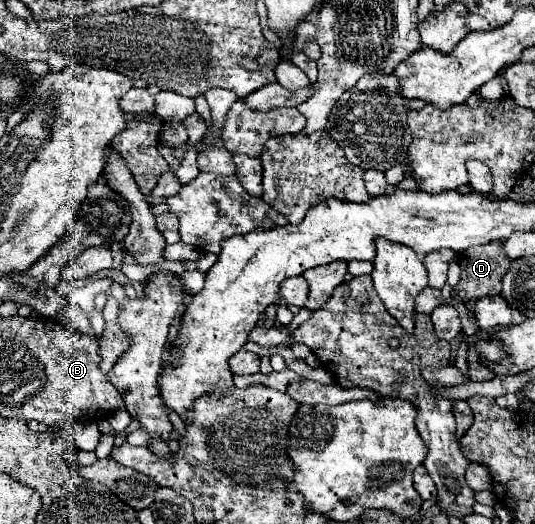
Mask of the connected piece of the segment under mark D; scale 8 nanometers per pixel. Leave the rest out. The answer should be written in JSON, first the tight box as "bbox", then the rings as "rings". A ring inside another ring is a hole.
{"bbox":[451,242,511,302],"rings":[[[501,242],[467,248],[465,252],[461,252],[461,280],[451,292],[453,300],[455,302],[473,302],[487,294],[501,294],[501,280],[503,280],[505,272],[509,270],[509,264],[511,264],[511,260],[505,256]]]}

